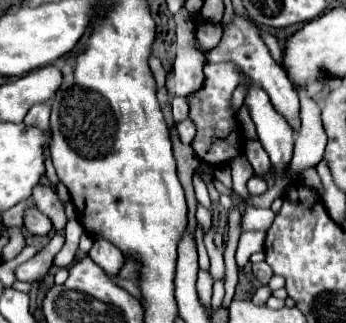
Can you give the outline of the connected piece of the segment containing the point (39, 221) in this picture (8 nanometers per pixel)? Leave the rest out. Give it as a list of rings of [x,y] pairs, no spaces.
[[[36,206],[28,208],[26,214],[24,214],[24,226],[32,232],[32,234],[38,234],[38,236],[44,236],[52,230],[52,222],[48,216],[44,216]]]

